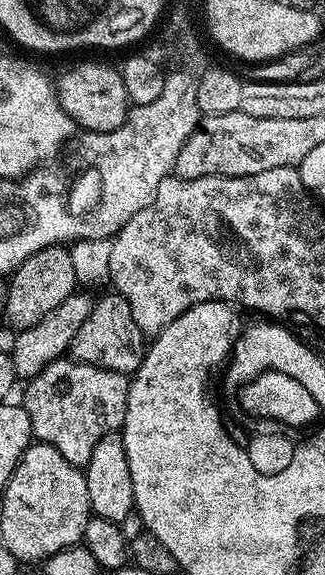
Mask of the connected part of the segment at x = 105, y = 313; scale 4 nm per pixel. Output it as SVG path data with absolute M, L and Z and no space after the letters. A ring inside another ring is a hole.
M110 295L95 300L89 318L85 318L81 330L77 330L77 338L73 338L69 356L89 366L133 374L141 366L145 355L145 333L141 326L137 326L137 322L133 322L133 310L129 310L129 302L125 302L121 295Z

